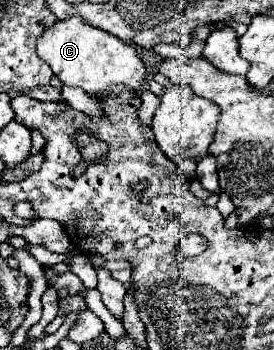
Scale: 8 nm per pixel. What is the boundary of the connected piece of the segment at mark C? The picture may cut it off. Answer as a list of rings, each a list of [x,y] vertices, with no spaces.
[[[80,16],[56,20],[38,38],[36,50],[38,56],[50,64],[52,72],[62,80],[62,84],[80,86],[90,96],[106,96],[106,88],[112,88],[114,84],[142,88],[146,80],[146,68],[130,44],[122,42],[114,34],[108,34],[106,30],[88,26]]]

